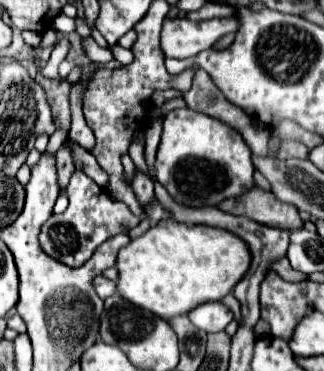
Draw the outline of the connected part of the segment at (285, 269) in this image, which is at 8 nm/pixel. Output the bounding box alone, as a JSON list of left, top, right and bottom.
[270,258,306,282]

